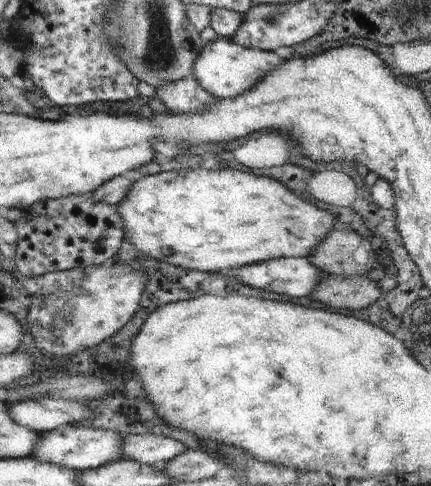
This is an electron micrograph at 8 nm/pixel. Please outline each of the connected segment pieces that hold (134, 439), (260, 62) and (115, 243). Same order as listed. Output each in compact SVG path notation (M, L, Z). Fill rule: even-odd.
M130 434L123 440L122 458L148 466L160 466L186 450L182 442L162 434Z
M219 37L215 42L205 44L198 60L194 64L194 78L213 98L236 98L258 84L264 76L268 76L274 68L282 66L282 60L276 52L262 51L254 48L244 48L226 37Z
M92 192L72 194L55 200L45 199L24 208L14 226L18 243L13 264L16 272L26 278L50 272L99 266L114 261L123 247L124 222L119 209L106 202L92 200Z

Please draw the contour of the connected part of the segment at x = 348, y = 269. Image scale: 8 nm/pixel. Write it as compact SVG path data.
M332 229L306 258L324 275L348 278L366 275L370 270L370 258L374 256L370 241L361 238L352 229Z

